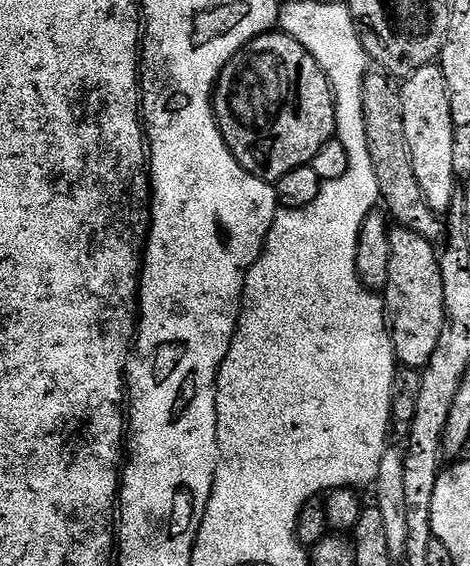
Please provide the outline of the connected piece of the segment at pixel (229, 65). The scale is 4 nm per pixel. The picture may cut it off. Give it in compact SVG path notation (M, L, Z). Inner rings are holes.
M280 30L264 32L245 44L225 64L213 89L213 117L231 154L255 178L275 182L304 164L312 164L323 142L337 135L333 87L327 74L295 38Z

